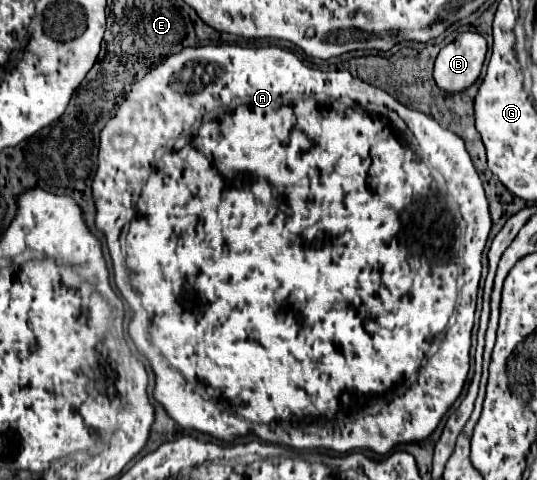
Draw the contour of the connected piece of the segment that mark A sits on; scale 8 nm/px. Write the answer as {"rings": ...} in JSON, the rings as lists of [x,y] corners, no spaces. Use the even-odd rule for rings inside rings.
{"rings":[[[206,45],[206,47],[186,47],[176,55],[170,55],[156,69],[152,69],[146,77],[136,81],[132,89],[124,95],[124,99],[116,105],[114,117],[104,125],[100,133],[100,149],[98,149],[98,169],[92,181],[92,197],[96,205],[96,227],[104,233],[114,268],[115,283],[128,307],[132,311],[132,319],[128,325],[128,335],[138,347],[138,353],[148,359],[150,369],[156,377],[154,399],[164,407],[170,419],[174,419],[182,429],[198,431],[208,437],[214,437],[224,443],[234,443],[240,437],[256,435],[258,439],[274,445],[288,445],[294,449],[328,449],[336,453],[352,453],[352,451],[372,451],[376,455],[386,455],[394,447],[402,443],[416,443],[428,439],[438,427],[444,413],[458,399],[466,375],[468,375],[468,351],[470,351],[470,333],[474,327],[476,300],[482,271],[482,251],[486,247],[492,226],[488,199],[484,195],[482,179],[478,177],[468,151],[464,149],[464,141],[450,133],[444,125],[440,125],[434,117],[410,109],[397,99],[388,95],[378,87],[364,83],[362,79],[352,77],[348,71],[318,71],[306,67],[294,53],[280,47],[240,47],[240,45]],[[460,265],[464,265],[464,287],[458,291],[458,275]],[[440,335],[440,349],[430,355],[430,347]]]}

